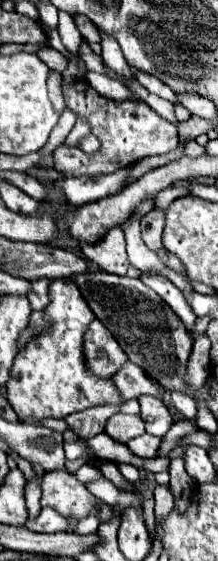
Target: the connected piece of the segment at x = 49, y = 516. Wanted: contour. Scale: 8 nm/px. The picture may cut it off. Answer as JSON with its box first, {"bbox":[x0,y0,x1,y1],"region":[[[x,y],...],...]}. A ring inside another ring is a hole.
{"bbox":[25,508,69,532],"region":[[[43,508],[37,518],[25,522],[25,528],[33,530],[33,532],[63,532],[63,530],[67,530],[67,524],[69,524],[69,520],[61,518],[61,514],[57,514],[55,510]]]}

